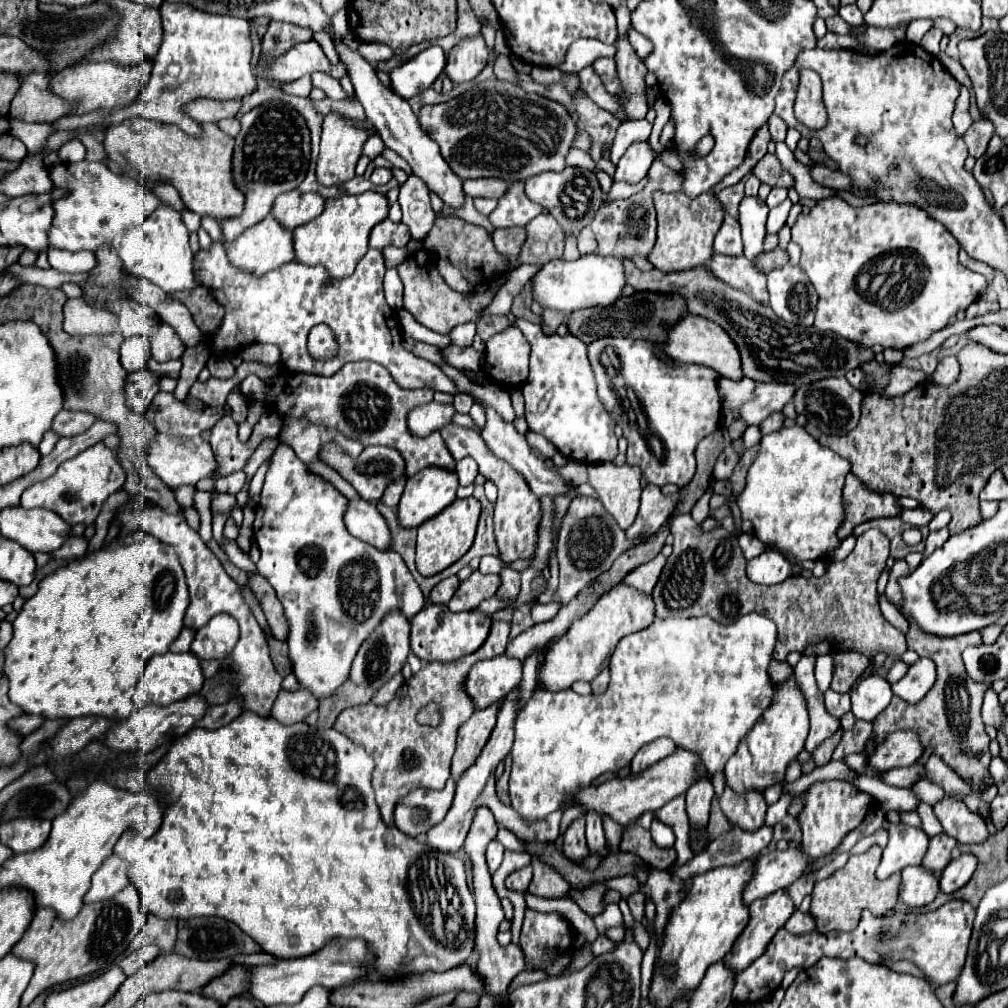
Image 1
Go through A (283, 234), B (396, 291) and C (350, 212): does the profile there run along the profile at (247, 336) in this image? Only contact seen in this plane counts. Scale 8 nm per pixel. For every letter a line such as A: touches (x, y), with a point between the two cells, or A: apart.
A: touches (249, 271)
B: touches (384, 294)
C: touches (328, 270)

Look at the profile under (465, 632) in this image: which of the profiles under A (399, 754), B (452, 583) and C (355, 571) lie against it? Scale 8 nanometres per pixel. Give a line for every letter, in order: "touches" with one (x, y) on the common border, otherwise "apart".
A: touches (463, 655)
B: touches (437, 603)
C: touches (419, 611)

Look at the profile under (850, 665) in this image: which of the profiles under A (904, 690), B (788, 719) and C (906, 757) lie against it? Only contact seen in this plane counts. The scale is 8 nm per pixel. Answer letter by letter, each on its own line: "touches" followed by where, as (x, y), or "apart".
A: apart
B: apart
C: apart

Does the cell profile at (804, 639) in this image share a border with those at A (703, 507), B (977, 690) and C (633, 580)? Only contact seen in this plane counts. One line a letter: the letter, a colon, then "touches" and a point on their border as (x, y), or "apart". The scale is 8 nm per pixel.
A: touches (694, 519)
B: touches (905, 642)
C: touches (659, 575)

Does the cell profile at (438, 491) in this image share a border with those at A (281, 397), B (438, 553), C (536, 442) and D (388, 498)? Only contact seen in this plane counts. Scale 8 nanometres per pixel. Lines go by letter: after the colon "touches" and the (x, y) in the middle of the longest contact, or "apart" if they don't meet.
A: touches (432, 466)
B: touches (436, 515)
C: apart
D: touches (402, 492)

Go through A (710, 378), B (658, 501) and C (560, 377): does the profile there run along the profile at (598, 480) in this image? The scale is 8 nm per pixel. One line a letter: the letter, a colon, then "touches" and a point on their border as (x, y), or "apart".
A: touches (640, 469)
B: touches (638, 508)
C: touches (600, 462)

